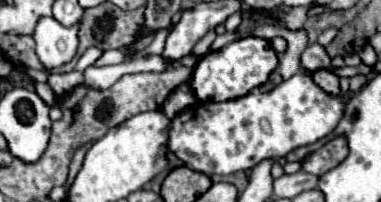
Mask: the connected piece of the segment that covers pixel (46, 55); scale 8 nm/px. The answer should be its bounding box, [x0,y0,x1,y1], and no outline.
[33,16,79,68]

